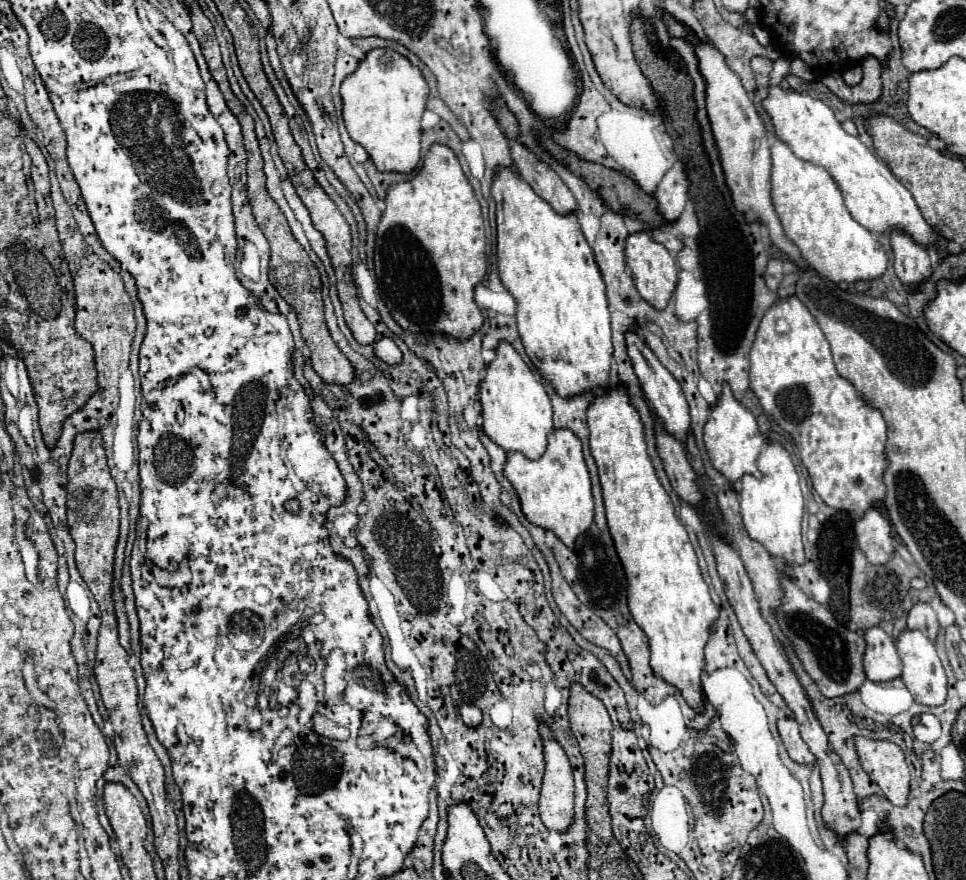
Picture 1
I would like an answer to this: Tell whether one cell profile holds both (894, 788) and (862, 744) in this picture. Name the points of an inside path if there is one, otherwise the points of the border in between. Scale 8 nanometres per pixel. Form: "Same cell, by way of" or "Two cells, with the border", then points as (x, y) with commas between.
Same cell, by way of (880, 768)

